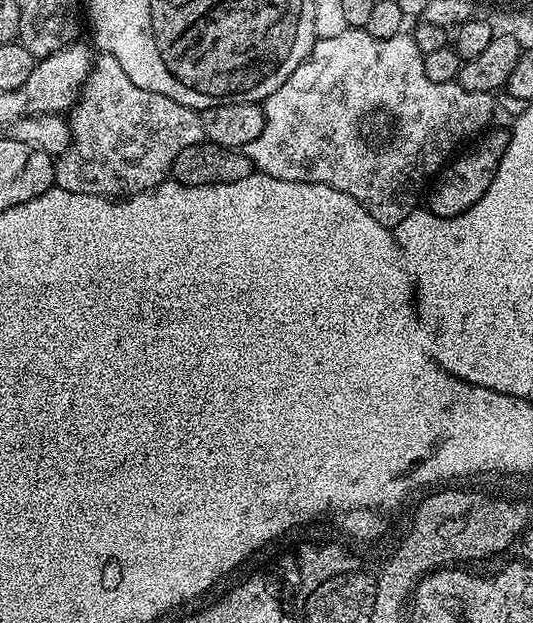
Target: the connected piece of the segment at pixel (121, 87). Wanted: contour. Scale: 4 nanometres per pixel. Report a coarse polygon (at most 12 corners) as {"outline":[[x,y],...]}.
{"outline":[[96,56],[53,181],[128,197],[205,139],[198,112]]}

